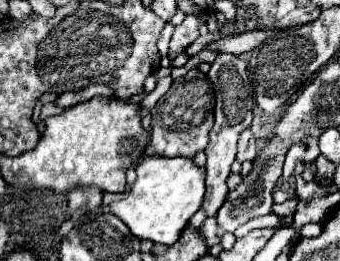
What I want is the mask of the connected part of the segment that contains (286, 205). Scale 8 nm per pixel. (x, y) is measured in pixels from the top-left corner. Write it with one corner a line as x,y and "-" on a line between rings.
291,199
281,204
274,204
271,208
270,213
280,217
293,215
297,203
298,203
297,199

